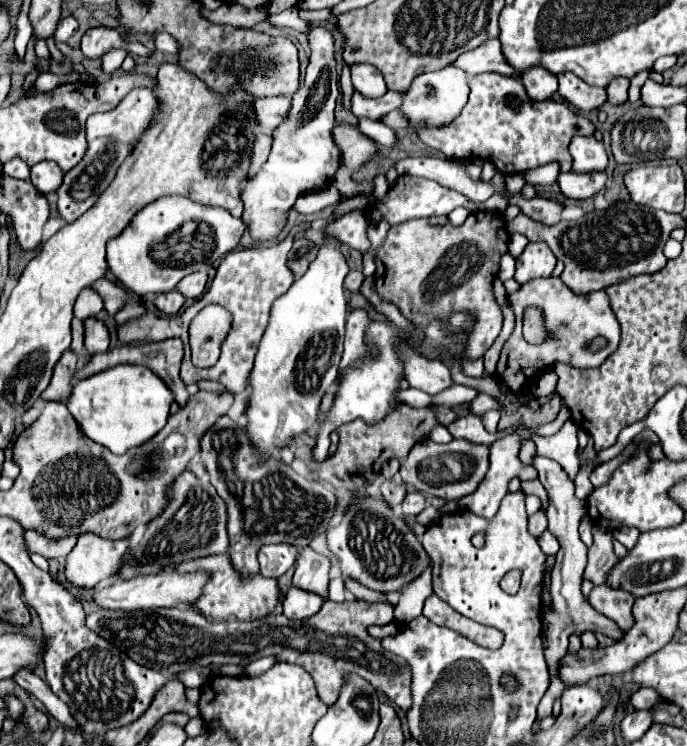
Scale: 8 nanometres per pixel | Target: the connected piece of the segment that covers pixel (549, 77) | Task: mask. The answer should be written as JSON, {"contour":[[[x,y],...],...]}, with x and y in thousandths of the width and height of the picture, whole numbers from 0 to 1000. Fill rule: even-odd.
{"contour":[[[777,87],[774,92],[763,92],[757,109],[766,117],[769,127],[780,135],[792,135],[803,130],[812,119],[809,101],[798,98],[798,92],[786,92],[786,87]]]}

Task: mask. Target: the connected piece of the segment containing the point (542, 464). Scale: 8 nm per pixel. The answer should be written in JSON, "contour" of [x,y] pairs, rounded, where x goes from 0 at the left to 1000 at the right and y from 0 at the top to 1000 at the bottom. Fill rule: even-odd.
{"contour":[[[780,613],[777,626],[783,631],[783,642],[789,645],[789,650],[795,653],[795,658],[801,664],[801,680],[795,685],[798,712],[803,717],[809,717],[809,723],[815,728],[815,739],[809,744],[809,757],[803,763],[803,803],[806,803],[806,811],[798,819],[798,824],[792,827],[792,881],[798,886],[801,905],[803,905],[803,916],[801,916],[795,932],[789,934],[786,945],[783,945],[783,964],[792,964],[792,961],[803,958],[806,940],[812,934],[818,934],[818,929],[821,929],[821,918],[818,918],[818,913],[812,913],[809,897],[812,897],[812,878],[824,875],[827,854],[833,849],[844,851],[850,846],[862,846],[862,849],[876,849],[876,851],[882,851],[894,859],[902,859],[902,854],[908,854],[908,846],[894,832],[888,832],[879,824],[873,824],[870,819],[865,819],[862,811],[856,808],[856,803],[847,798],[847,771],[850,771],[850,760],[856,755],[856,733],[841,720],[841,704],[844,704],[844,696],[853,688],[850,672],[838,669],[836,647],[830,645],[824,631],[809,618],[795,615],[795,613]]]}

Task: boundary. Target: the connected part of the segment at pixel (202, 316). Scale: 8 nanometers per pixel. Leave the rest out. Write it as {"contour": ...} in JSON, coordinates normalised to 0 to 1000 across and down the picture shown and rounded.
{"contour":[[[320,409],[297,412],[277,436],[279,487],[285,492],[309,492],[320,479],[320,460],[335,441],[338,425]]]}

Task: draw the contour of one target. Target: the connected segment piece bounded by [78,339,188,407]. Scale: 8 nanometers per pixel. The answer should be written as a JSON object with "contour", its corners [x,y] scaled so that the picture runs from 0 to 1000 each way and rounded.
{"contour":[[[242,454],[242,457],[230,457],[230,460],[213,460],[207,465],[201,465],[201,462],[178,462],[178,465],[160,468],[157,473],[134,476],[134,481],[114,497],[114,503],[116,505],[131,505],[137,500],[146,500],[146,497],[151,497],[157,492],[166,492],[166,489],[175,489],[175,487],[210,489],[210,492],[215,492],[221,500],[227,500],[242,513],[242,519],[253,529],[253,538],[265,546],[274,538],[274,524],[271,524],[271,516],[265,513],[265,508],[259,503],[262,500],[262,484],[265,484],[265,457],[262,454]]]}

